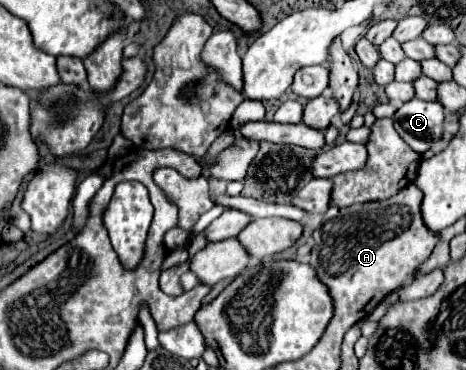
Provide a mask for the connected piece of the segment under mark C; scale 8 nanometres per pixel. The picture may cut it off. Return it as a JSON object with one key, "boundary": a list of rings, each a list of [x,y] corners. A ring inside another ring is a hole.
{"boundary":[[[412,98],[404,102],[392,116],[394,128],[418,154],[424,154],[442,138],[444,106],[440,102],[426,102]]]}

